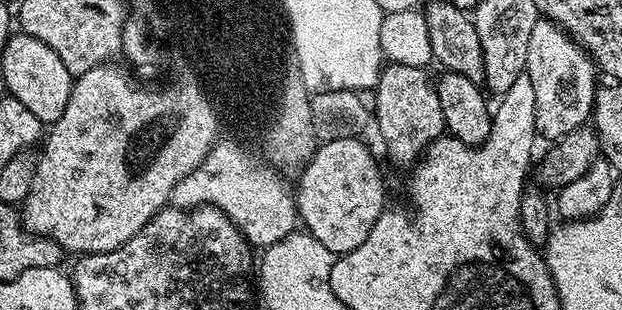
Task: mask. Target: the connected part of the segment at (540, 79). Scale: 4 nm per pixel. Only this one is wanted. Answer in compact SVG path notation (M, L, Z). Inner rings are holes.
M537 18L534 25L534 33L530 37L530 49L526 53L528 62L527 74L530 82L534 84L534 117L536 118L536 130L541 136L544 135L548 141L559 141L566 133L585 126L591 120L592 106L596 100L596 89L598 86L598 68L592 61L592 56L579 47L576 42L550 19Z

